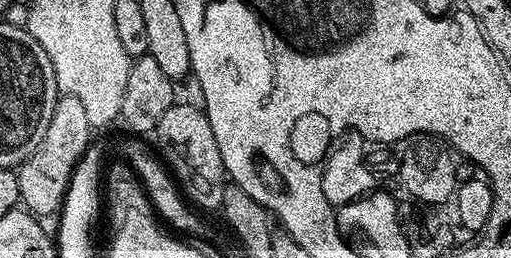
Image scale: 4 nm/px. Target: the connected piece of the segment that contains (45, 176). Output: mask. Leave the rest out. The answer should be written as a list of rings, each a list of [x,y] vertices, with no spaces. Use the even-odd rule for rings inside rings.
[[[62,94],[52,112],[52,120],[48,120],[44,140],[40,140],[36,152],[24,159],[16,170],[20,180],[21,205],[35,218],[46,220],[49,214],[57,215],[61,211],[78,161],[91,149],[90,133],[92,127],[84,113],[84,104],[80,104],[76,96]]]

